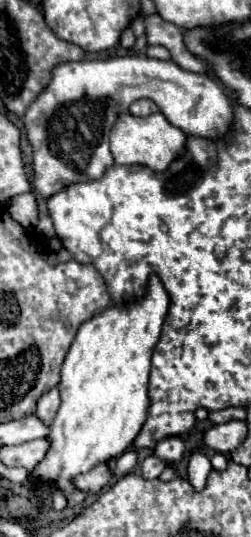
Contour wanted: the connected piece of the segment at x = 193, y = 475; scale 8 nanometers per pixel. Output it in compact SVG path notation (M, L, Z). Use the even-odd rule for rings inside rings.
M194 453L188 463L188 481L194 487L194 491L202 491L206 487L206 479L210 475L210 459L204 453Z

